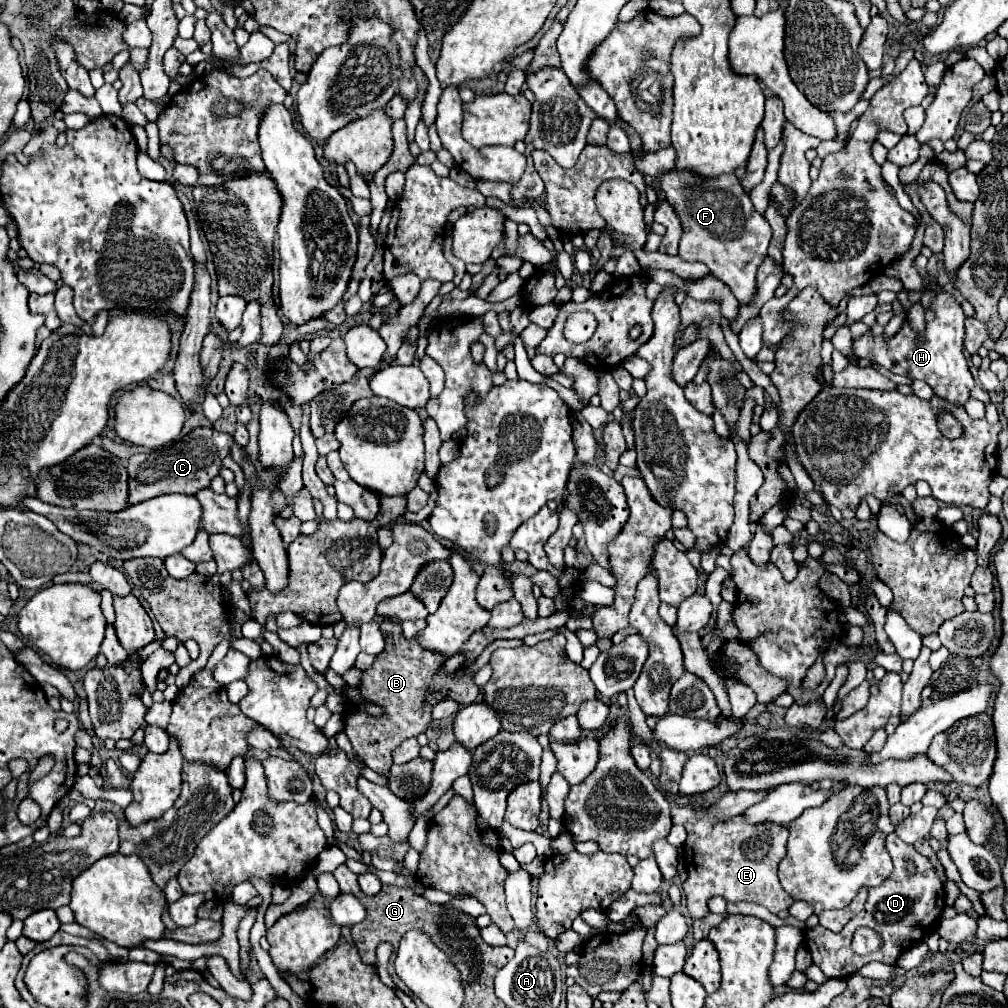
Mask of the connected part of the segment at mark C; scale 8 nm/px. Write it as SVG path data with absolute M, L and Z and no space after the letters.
M194 428L190 434L186 434L182 440L176 440L174 444L168 444L160 450L152 450L148 454L134 454L128 458L128 494L132 504L140 504L148 498L156 498L162 494L196 494L202 488L208 488L210 480L218 476L218 470L222 468L222 458L230 452L230 444L222 440L212 444L212 428Z

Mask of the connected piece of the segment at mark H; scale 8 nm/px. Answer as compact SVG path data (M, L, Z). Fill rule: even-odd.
M934 290L932 304L924 308L926 328L920 336L916 336L912 326L904 322L904 326L892 338L884 338L884 334L862 334L858 340L854 340L854 354L886 368L892 374L924 380L938 396L946 398L948 402L964 404L970 398L970 390L974 386L974 378L968 370L968 360L962 348L964 320L966 316L958 300L944 290Z

